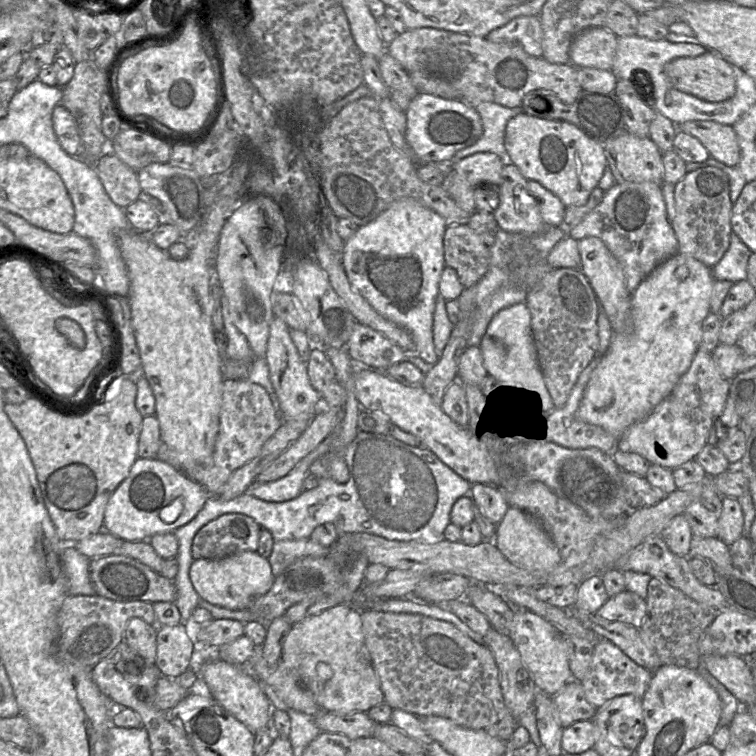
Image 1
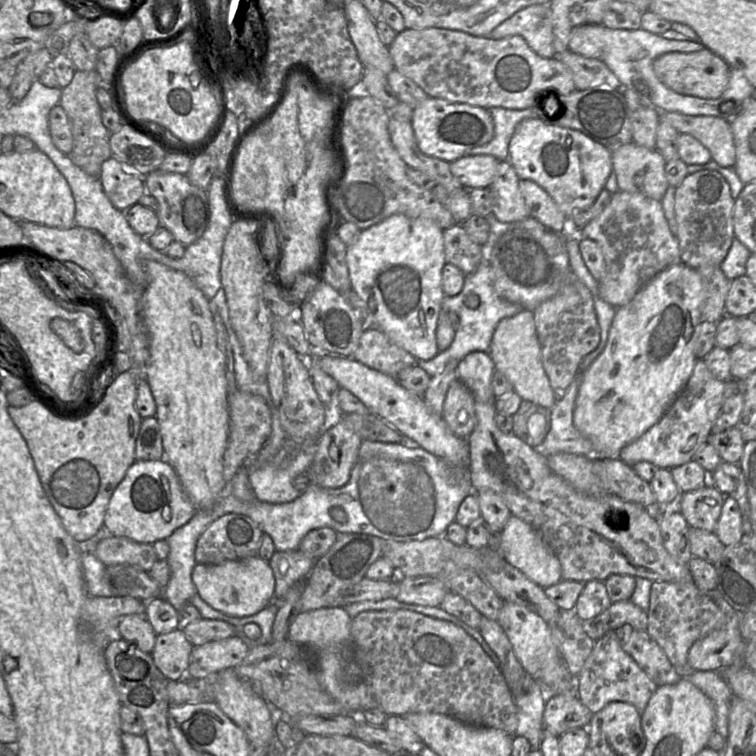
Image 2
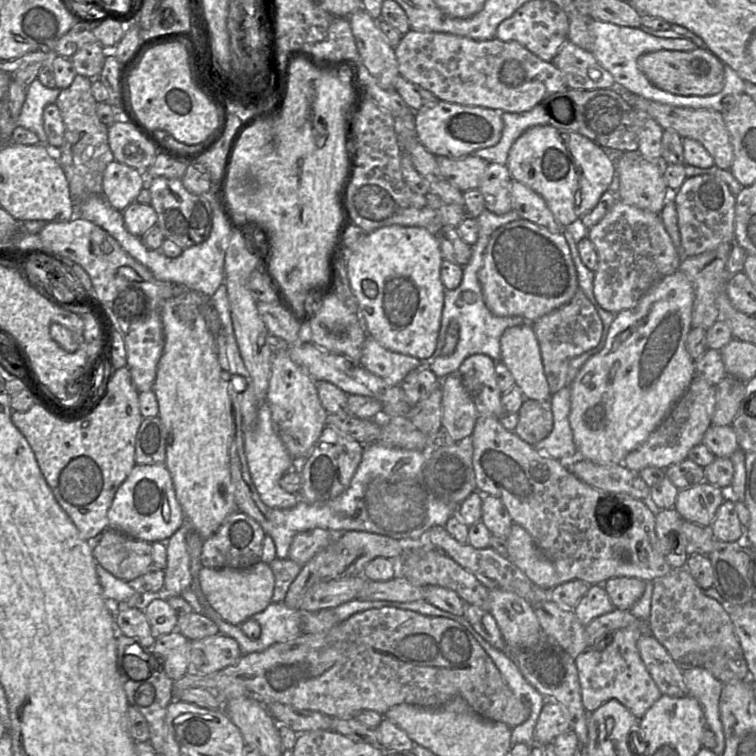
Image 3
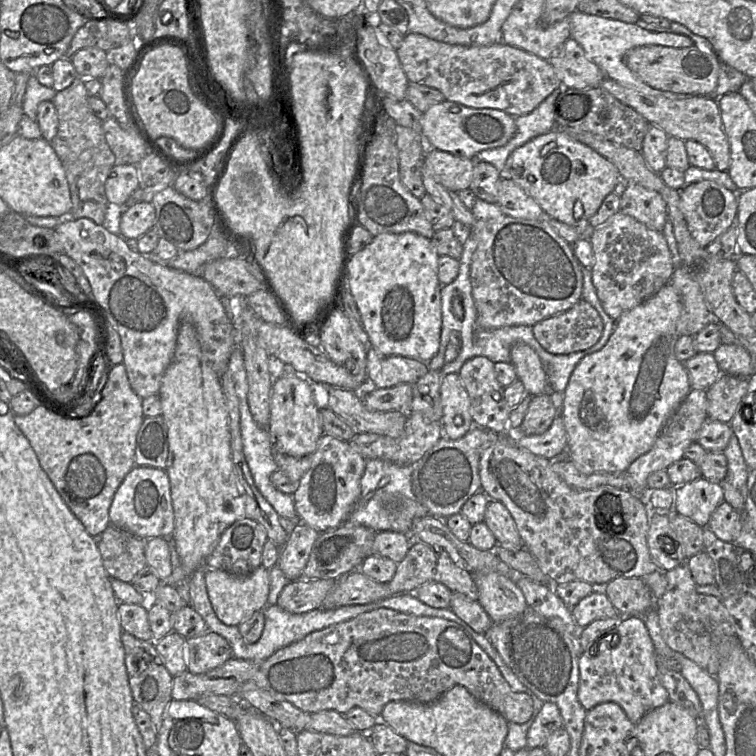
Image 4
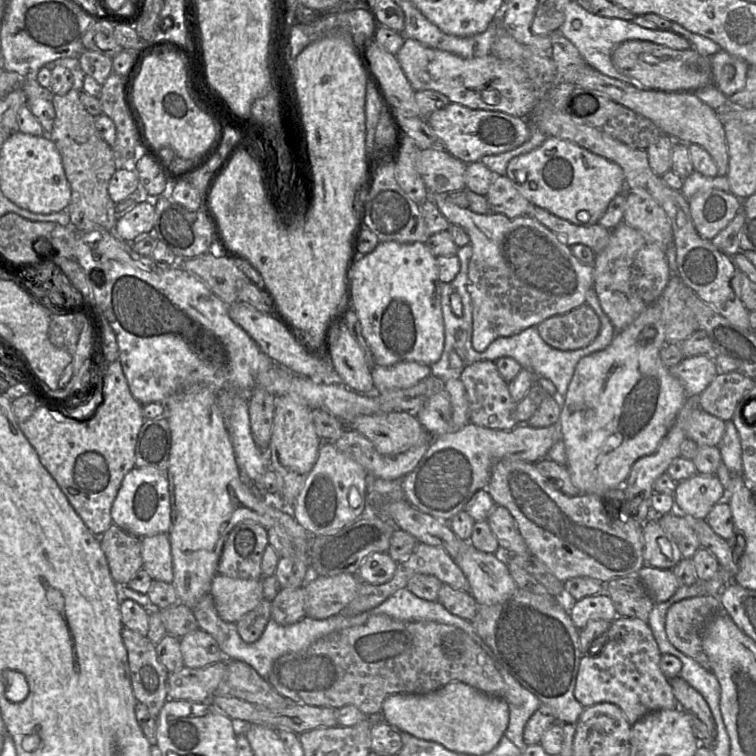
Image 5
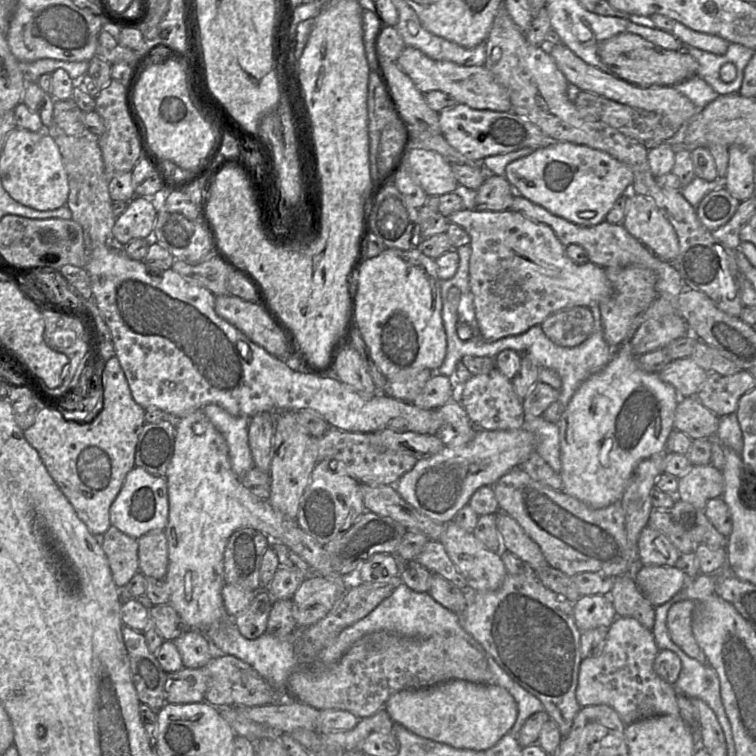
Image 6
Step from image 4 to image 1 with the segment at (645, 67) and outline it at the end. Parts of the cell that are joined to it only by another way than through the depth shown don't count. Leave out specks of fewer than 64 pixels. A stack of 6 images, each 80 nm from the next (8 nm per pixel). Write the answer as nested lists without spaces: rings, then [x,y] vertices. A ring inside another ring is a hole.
[[[707,51],[697,57],[675,58],[666,63],[664,72],[675,89],[707,102],[716,103],[728,100],[736,92],[736,79],[732,65],[722,55],[712,51]]]

